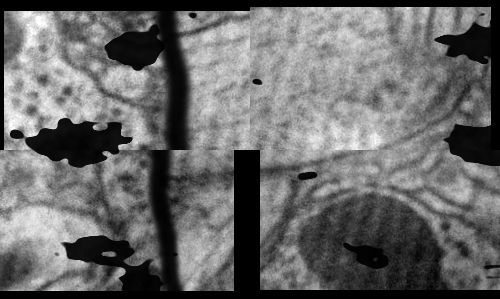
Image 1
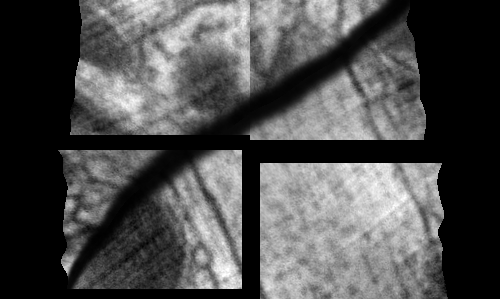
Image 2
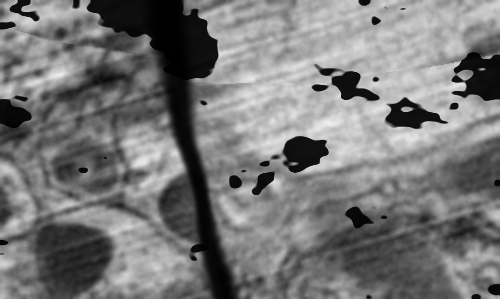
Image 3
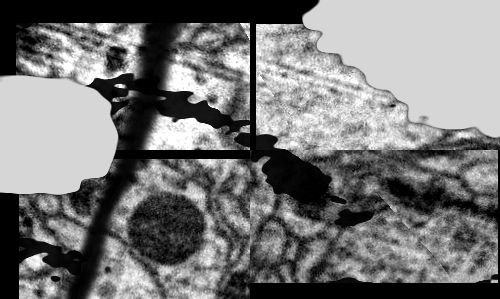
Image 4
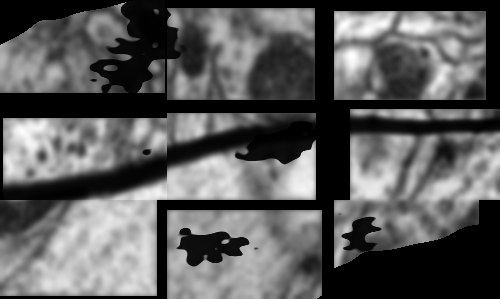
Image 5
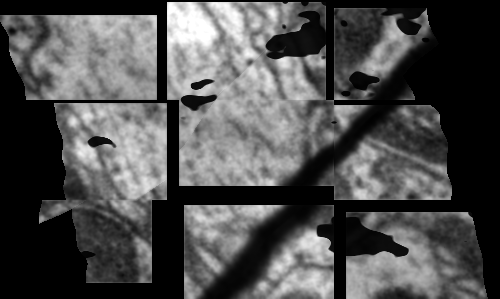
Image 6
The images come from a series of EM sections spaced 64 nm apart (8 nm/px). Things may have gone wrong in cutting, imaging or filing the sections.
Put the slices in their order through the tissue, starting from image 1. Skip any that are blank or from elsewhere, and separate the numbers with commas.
1, 2, 6, 3, 4, 5

